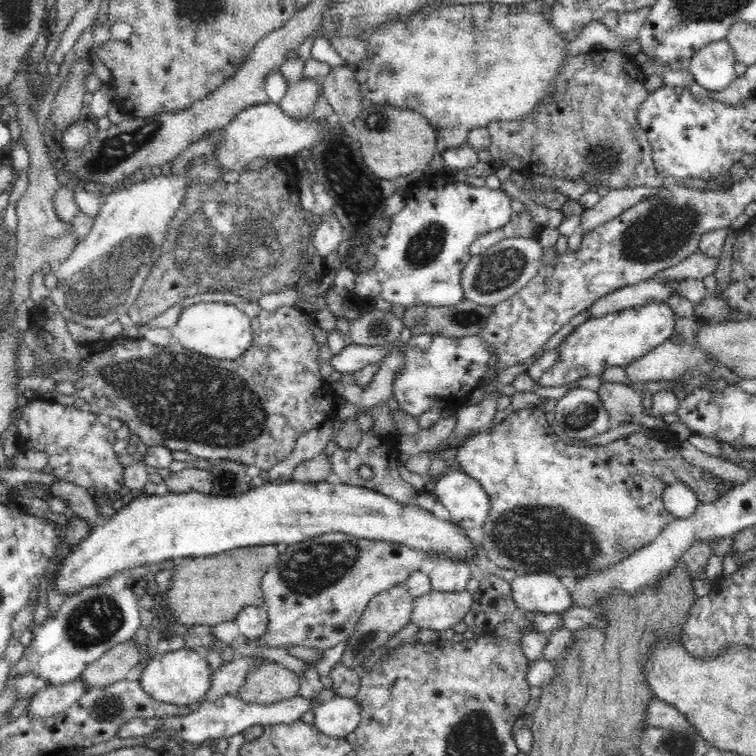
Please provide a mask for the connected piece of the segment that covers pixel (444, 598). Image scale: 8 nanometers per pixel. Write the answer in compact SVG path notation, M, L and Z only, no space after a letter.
M432 590L424 597L414 600L410 621L418 628L430 628L430 630L444 630L453 628L465 619L466 614L473 605L473 595L464 590L462 593L442 593Z

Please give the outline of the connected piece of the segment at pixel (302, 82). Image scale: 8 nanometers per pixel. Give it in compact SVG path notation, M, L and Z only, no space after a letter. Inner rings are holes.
M302 78L298 82L289 84L279 106L289 118L304 120L315 110L320 92L323 92L322 82L318 82L318 79Z

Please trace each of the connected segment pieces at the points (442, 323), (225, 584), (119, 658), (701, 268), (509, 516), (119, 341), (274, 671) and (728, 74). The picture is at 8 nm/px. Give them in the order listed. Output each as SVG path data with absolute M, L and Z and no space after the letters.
M468 299L454 306L412 306L403 314L403 324L412 334L433 334L442 336L474 336L481 334L492 316L493 306L478 305Z
M260 545L227 550L212 556L185 557L173 570L170 590L164 594L160 592L163 598L161 604L168 606L175 622L185 627L209 630L221 622L235 620L245 606L264 606L262 579L270 566L278 560L279 554L276 545Z
M135 638L124 642L124 644L118 644L114 648L110 648L106 654L103 654L97 661L92 662L90 666L83 670L80 677L85 684L85 688L89 691L92 688L100 688L125 679L126 674L144 658L142 654L140 655L142 649L144 648L136 644Z
M700 252L692 254L690 258L674 264L674 266L666 267L664 270L658 272L653 276L653 280L657 281L657 284L663 282L674 282L674 280L686 280L686 278L694 278L702 280L706 276L710 276L716 270L720 258L708 257Z
M538 407L520 409L508 415L501 423L486 432L477 432L473 436L466 438L458 447L456 463L460 465L460 470L474 478L485 490L490 498L491 513L484 526L484 540L480 545L486 553L487 558L494 562L499 568L509 568L515 570L517 576L524 574L553 574L554 576L582 576L590 570L606 569L610 565L619 563L628 558L634 551L640 550L646 544L650 544L654 538L658 537L666 526L671 524L670 512L667 512L663 502L663 493L666 486L675 484L677 481L684 483L696 493L700 503L713 502L719 500L731 488L732 482L718 478L712 472L706 472L698 466L692 466L684 456L680 454L674 435L666 430L654 435L645 433L632 433L605 445L575 446L567 444L550 427L546 421L545 414Z
M281 306L278 310L270 312L262 309L259 314L251 320L253 341L246 349L246 352L236 360L215 359L184 348L177 340L171 340L168 346L156 346L146 339L133 339L123 335L116 336L108 340L100 340L89 344L78 343L70 333L68 324L62 315L48 315L41 308L37 308L33 314L31 332L39 338L45 350L55 356L55 362L59 364L51 374L51 379L56 382L68 380L74 385L76 397L80 402L88 402L90 410L96 414L108 414L112 418L117 418L129 427L131 433L138 435L141 441L150 446L165 446L170 451L184 451L192 457L205 459L206 461L220 461L222 459L234 459L244 465L254 465L262 471L270 471L276 464L283 462L292 454L295 444L305 432L314 429L323 422L326 423L336 415L336 394L332 385L323 380L318 365L319 343L314 340L311 328L317 326L316 321L309 312L302 312L295 306Z
M264 662L256 666L238 695L246 702L269 705L299 694L299 676L278 663Z
M724 39L696 51L688 66L696 86L712 92L722 92L736 77L734 72L736 62L734 49L730 47L728 40Z

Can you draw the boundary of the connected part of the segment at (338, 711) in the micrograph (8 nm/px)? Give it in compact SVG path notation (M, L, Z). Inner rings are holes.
M335 695L328 702L320 703L313 711L313 724L320 732L332 737L348 736L360 724L360 705L355 698Z

